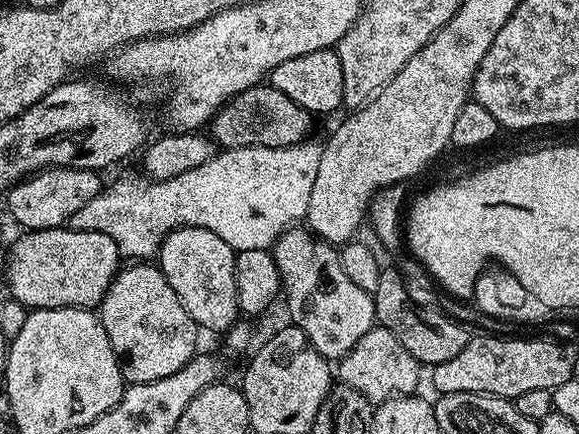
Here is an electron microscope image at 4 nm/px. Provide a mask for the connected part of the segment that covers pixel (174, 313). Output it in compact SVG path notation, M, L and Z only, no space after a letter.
M132 262L121 267L106 290L98 315L110 338L110 346L114 346L116 356L120 360L120 371L124 373L128 384L158 382L158 378L170 378L174 370L182 370L182 366L186 366L186 362L190 362L190 358L197 355L198 325L194 322L194 318L186 314L186 306L182 306L178 294L174 294L170 282L166 282L166 278L155 263Z

